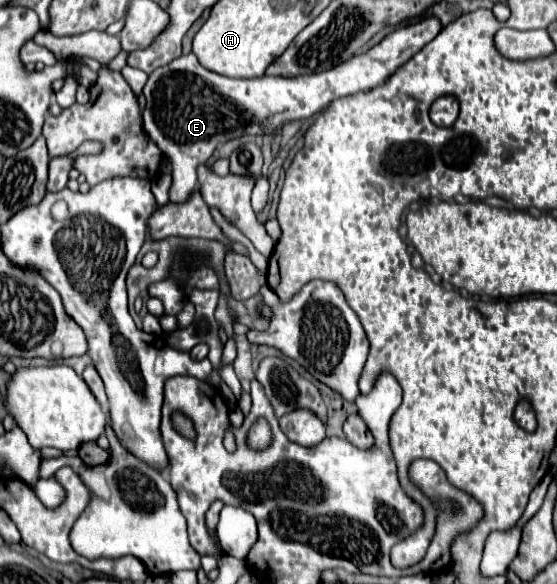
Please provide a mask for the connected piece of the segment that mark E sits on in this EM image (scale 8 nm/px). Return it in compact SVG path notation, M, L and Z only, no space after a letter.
M436 16L422 18L404 26L402 30L386 34L364 54L356 54L326 72L298 78L228 78L202 68L194 54L180 56L170 64L154 70L142 90L146 98L142 128L172 162L170 202L182 204L192 196L198 164L204 164L226 140L244 134L262 136L280 132L284 122L310 118L336 98L350 96L360 90L372 90L374 86L386 82L402 64L406 64L420 48L424 48L424 44L430 42L440 32L440 28L442 26Z

